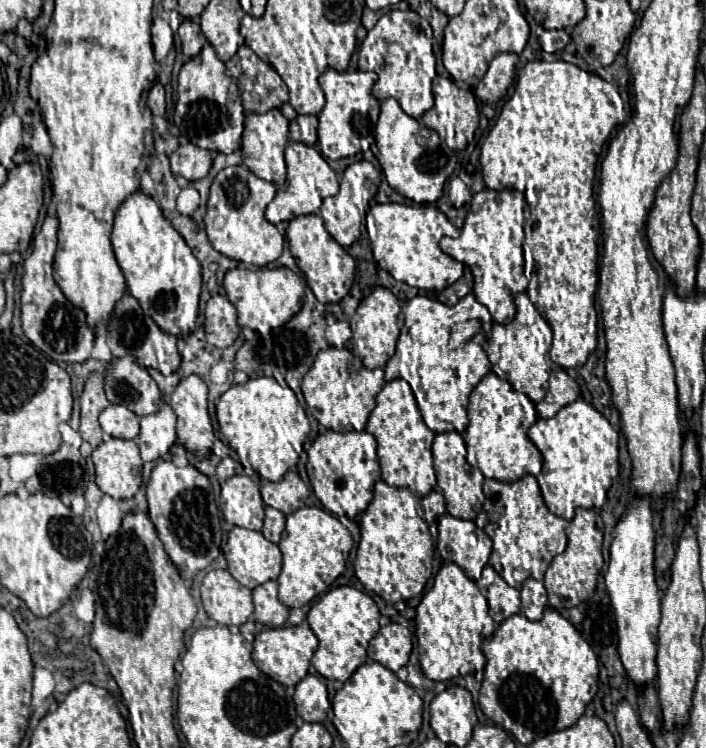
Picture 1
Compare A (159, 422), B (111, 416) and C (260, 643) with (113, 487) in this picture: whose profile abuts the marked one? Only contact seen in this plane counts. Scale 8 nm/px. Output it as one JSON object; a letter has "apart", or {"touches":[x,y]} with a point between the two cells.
{"A":{"touches":[139,451]},"B":{"touches":[125,438]},"C":"apart"}

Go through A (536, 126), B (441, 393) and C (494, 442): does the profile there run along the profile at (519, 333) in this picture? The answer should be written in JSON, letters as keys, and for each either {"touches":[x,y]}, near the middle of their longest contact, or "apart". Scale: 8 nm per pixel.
{"A":{"touches":[546,322]},"B":{"touches":[485,348]},"C":{"touches":[512,387]}}

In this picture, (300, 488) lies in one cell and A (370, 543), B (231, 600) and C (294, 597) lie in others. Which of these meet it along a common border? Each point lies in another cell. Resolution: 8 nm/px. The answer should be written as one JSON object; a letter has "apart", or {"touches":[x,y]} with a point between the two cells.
{"A":"apart","B":"apart","C":{"touches":[296,510]}}

